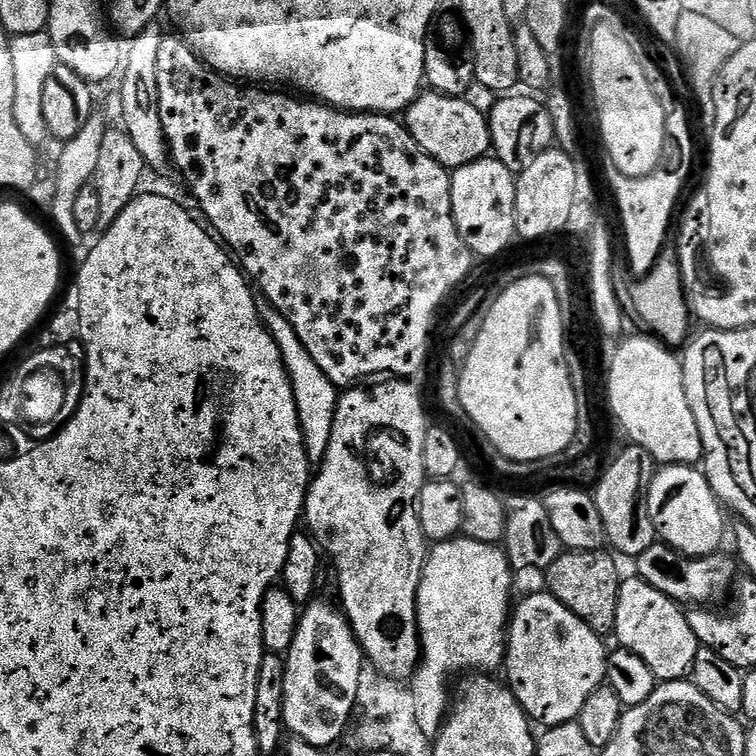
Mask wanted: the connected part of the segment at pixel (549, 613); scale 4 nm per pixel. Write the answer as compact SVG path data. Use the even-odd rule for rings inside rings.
M541 590L533 596L528 596L520 605L517 603L510 612L510 627L506 632L506 669L508 668L508 677L506 683L515 694L516 700L524 707L524 714L529 721L535 722L544 728L553 728L559 724L570 724L575 721L577 714L582 710L582 705L586 703L586 698L590 698L590 694L594 694L594 690L598 690L600 684L605 683L608 674L608 654L609 649L604 648L601 633L590 630L590 626L586 626L586 622L582 622L582 618L578 618L569 608L562 606L562 602L558 602L558 598L554 598L547 591Z

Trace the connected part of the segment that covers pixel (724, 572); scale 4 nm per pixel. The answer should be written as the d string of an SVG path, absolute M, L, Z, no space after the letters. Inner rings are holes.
M663 542L652 544L641 556L635 557L635 575L654 590L666 594L684 606L714 606L724 595L733 591L738 579L738 564L731 555L723 556L717 550L711 556L687 557Z

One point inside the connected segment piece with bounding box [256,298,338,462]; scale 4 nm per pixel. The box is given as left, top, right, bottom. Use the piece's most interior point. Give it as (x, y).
(314, 394)

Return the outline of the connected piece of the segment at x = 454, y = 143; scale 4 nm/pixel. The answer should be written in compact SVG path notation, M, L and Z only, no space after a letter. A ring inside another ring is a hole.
M421 91L416 101L406 109L402 123L418 142L420 149L449 170L483 160L492 152L492 139L487 115L474 110L459 96L443 96L441 92Z

